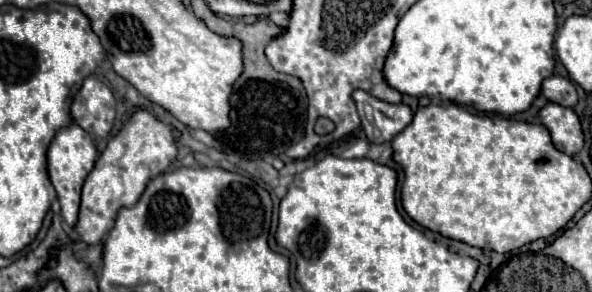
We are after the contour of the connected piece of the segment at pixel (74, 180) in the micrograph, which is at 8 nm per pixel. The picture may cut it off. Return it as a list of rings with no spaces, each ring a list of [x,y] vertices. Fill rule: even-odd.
[[[76,123],[60,129],[50,147],[48,147],[48,177],[56,189],[56,197],[60,201],[60,209],[62,209],[62,217],[64,221],[74,227],[76,219],[78,219],[78,207],[80,207],[80,189],[82,189],[82,183],[88,175],[88,171],[94,167],[94,161],[98,157],[98,151],[96,151],[96,145],[94,145],[94,139],[92,135],[88,135],[82,127],[78,127]]]

